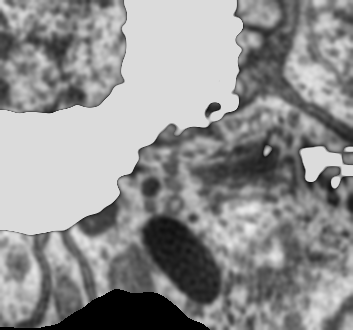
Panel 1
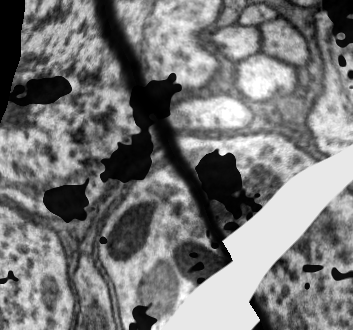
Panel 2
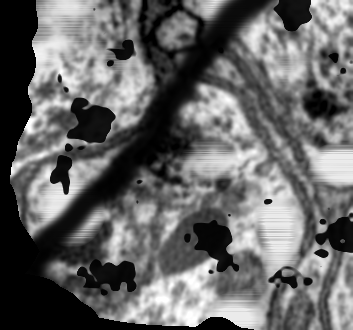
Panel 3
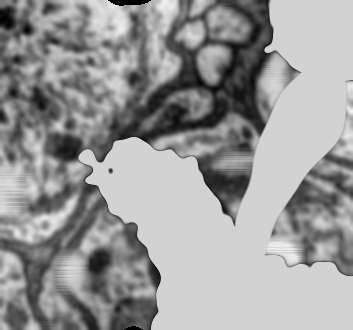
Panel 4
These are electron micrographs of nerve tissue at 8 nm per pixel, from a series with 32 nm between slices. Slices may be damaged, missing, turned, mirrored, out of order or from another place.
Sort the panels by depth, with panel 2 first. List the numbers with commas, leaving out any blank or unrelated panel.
2, 1, 4, 3

